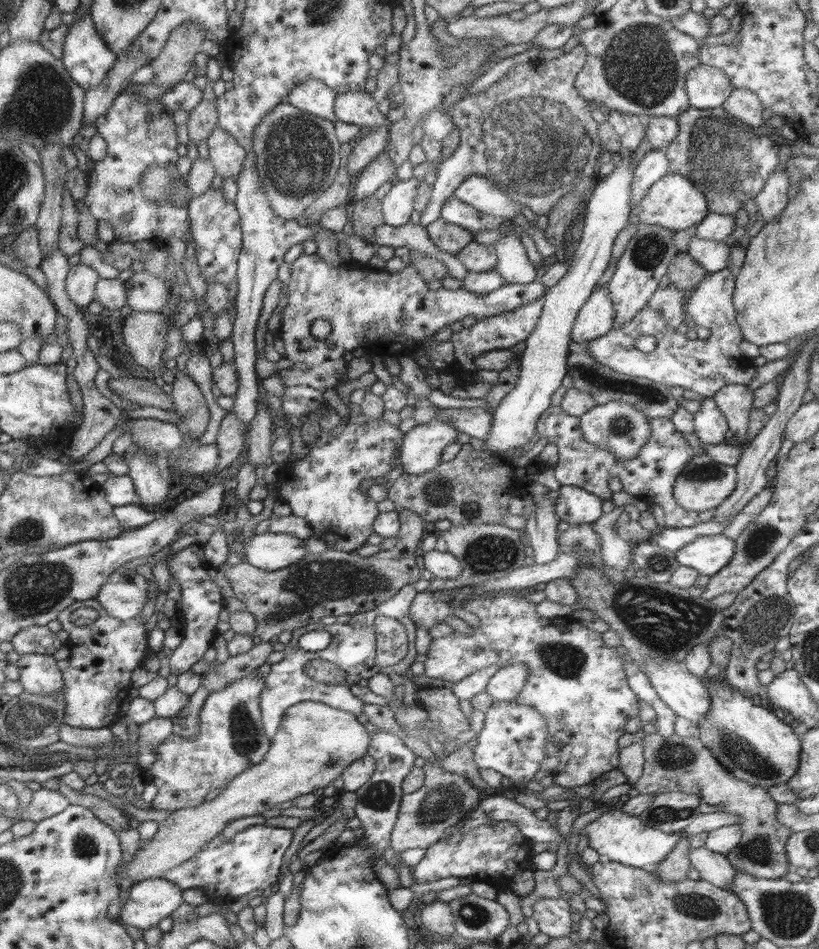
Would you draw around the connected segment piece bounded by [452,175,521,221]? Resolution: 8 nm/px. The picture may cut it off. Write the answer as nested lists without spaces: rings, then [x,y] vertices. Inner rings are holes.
[[[481,175],[468,176],[457,186],[452,195],[458,201],[472,206],[477,212],[508,218],[511,221],[521,210],[520,203],[513,202],[504,191],[497,190],[489,179]]]

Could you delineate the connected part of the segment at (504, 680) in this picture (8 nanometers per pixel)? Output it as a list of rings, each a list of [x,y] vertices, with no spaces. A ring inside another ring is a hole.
[[[512,664],[497,669],[486,682],[484,692],[493,701],[513,701],[519,694],[526,679],[526,666],[524,664]]]

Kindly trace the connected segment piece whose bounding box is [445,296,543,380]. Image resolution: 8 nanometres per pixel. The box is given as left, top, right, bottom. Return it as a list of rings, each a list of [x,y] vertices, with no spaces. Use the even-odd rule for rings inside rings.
[[[543,296],[537,300],[527,302],[514,310],[500,313],[496,316],[484,317],[476,320],[475,324],[469,328],[461,328],[460,332],[452,334],[450,343],[453,344],[454,362],[445,370],[452,373],[454,377],[462,378],[462,373],[471,375],[477,370],[472,363],[473,357],[491,350],[513,349],[513,346],[520,341],[525,341],[531,330],[537,325],[539,316],[542,314],[541,305],[543,305]]]

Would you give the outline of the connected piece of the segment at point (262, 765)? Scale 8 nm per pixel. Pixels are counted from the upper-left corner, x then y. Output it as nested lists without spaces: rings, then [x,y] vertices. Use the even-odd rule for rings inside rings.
[[[301,701],[287,707],[283,718],[280,720],[277,732],[270,740],[270,748],[265,754],[263,761],[237,774],[220,794],[211,798],[209,802],[203,802],[199,806],[183,808],[171,812],[163,824],[158,826],[157,832],[151,836],[145,844],[138,846],[137,852],[126,863],[119,863],[116,872],[121,877],[127,877],[131,885],[148,879],[161,879],[168,870],[179,866],[196,852],[199,852],[212,838],[222,834],[223,829],[230,822],[237,821],[242,817],[258,816],[264,810],[283,807],[291,800],[313,793],[318,788],[331,785],[335,778],[342,775],[343,770],[357,760],[367,755],[370,736],[367,735],[365,727],[345,710],[333,708],[322,702]]]

